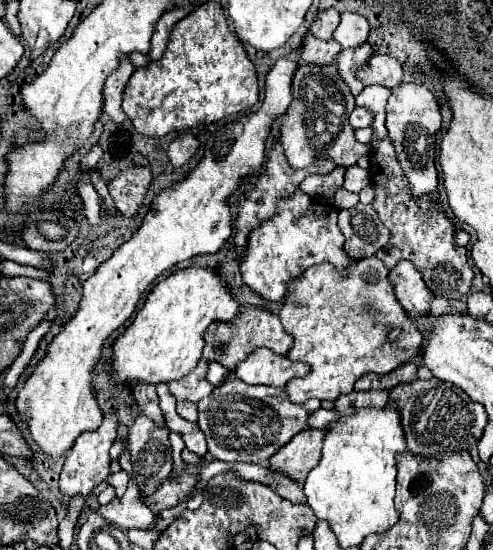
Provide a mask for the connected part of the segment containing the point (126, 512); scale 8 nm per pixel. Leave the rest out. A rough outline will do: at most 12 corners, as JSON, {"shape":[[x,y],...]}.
{"shape":[[130,454],[118,457],[128,490],[98,513],[122,529],[150,529],[156,515],[139,498]]}

